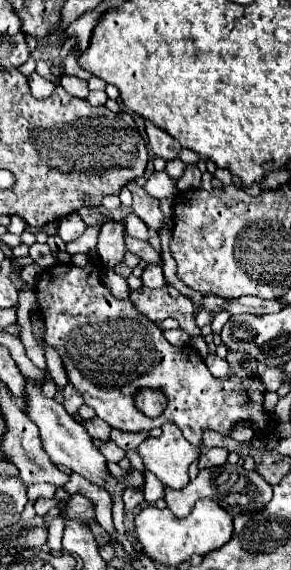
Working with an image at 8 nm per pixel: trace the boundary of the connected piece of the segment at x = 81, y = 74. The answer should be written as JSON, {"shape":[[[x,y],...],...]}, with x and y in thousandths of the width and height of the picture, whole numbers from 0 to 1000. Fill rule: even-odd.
{"shape":[[[247,89],[234,100],[220,100],[220,128],[227,128],[227,132],[254,132],[254,135],[289,139],[289,142],[302,142],[302,139],[316,135],[302,125],[275,121],[275,114],[268,114],[268,107],[261,107],[261,89]]]}

